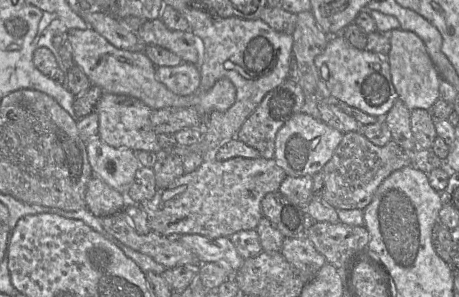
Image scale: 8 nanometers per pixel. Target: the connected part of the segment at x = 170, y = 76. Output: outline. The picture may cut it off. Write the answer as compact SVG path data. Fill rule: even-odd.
M182 62L173 67L159 66L156 78L177 95L190 95L200 90L200 72L195 64Z

